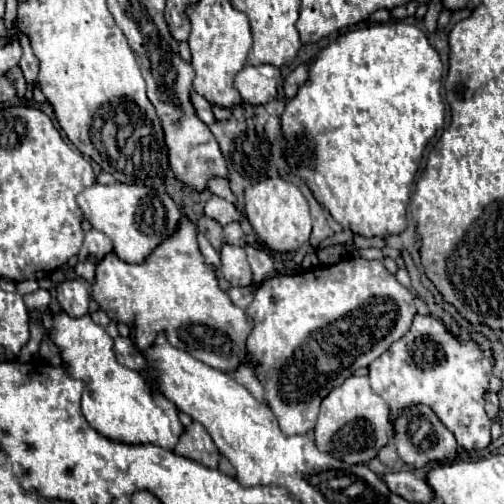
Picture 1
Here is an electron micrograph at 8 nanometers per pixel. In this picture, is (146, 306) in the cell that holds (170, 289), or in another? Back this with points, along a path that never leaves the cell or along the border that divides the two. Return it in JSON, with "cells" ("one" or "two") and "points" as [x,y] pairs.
{"cells":"one","points":[[143,302]]}

